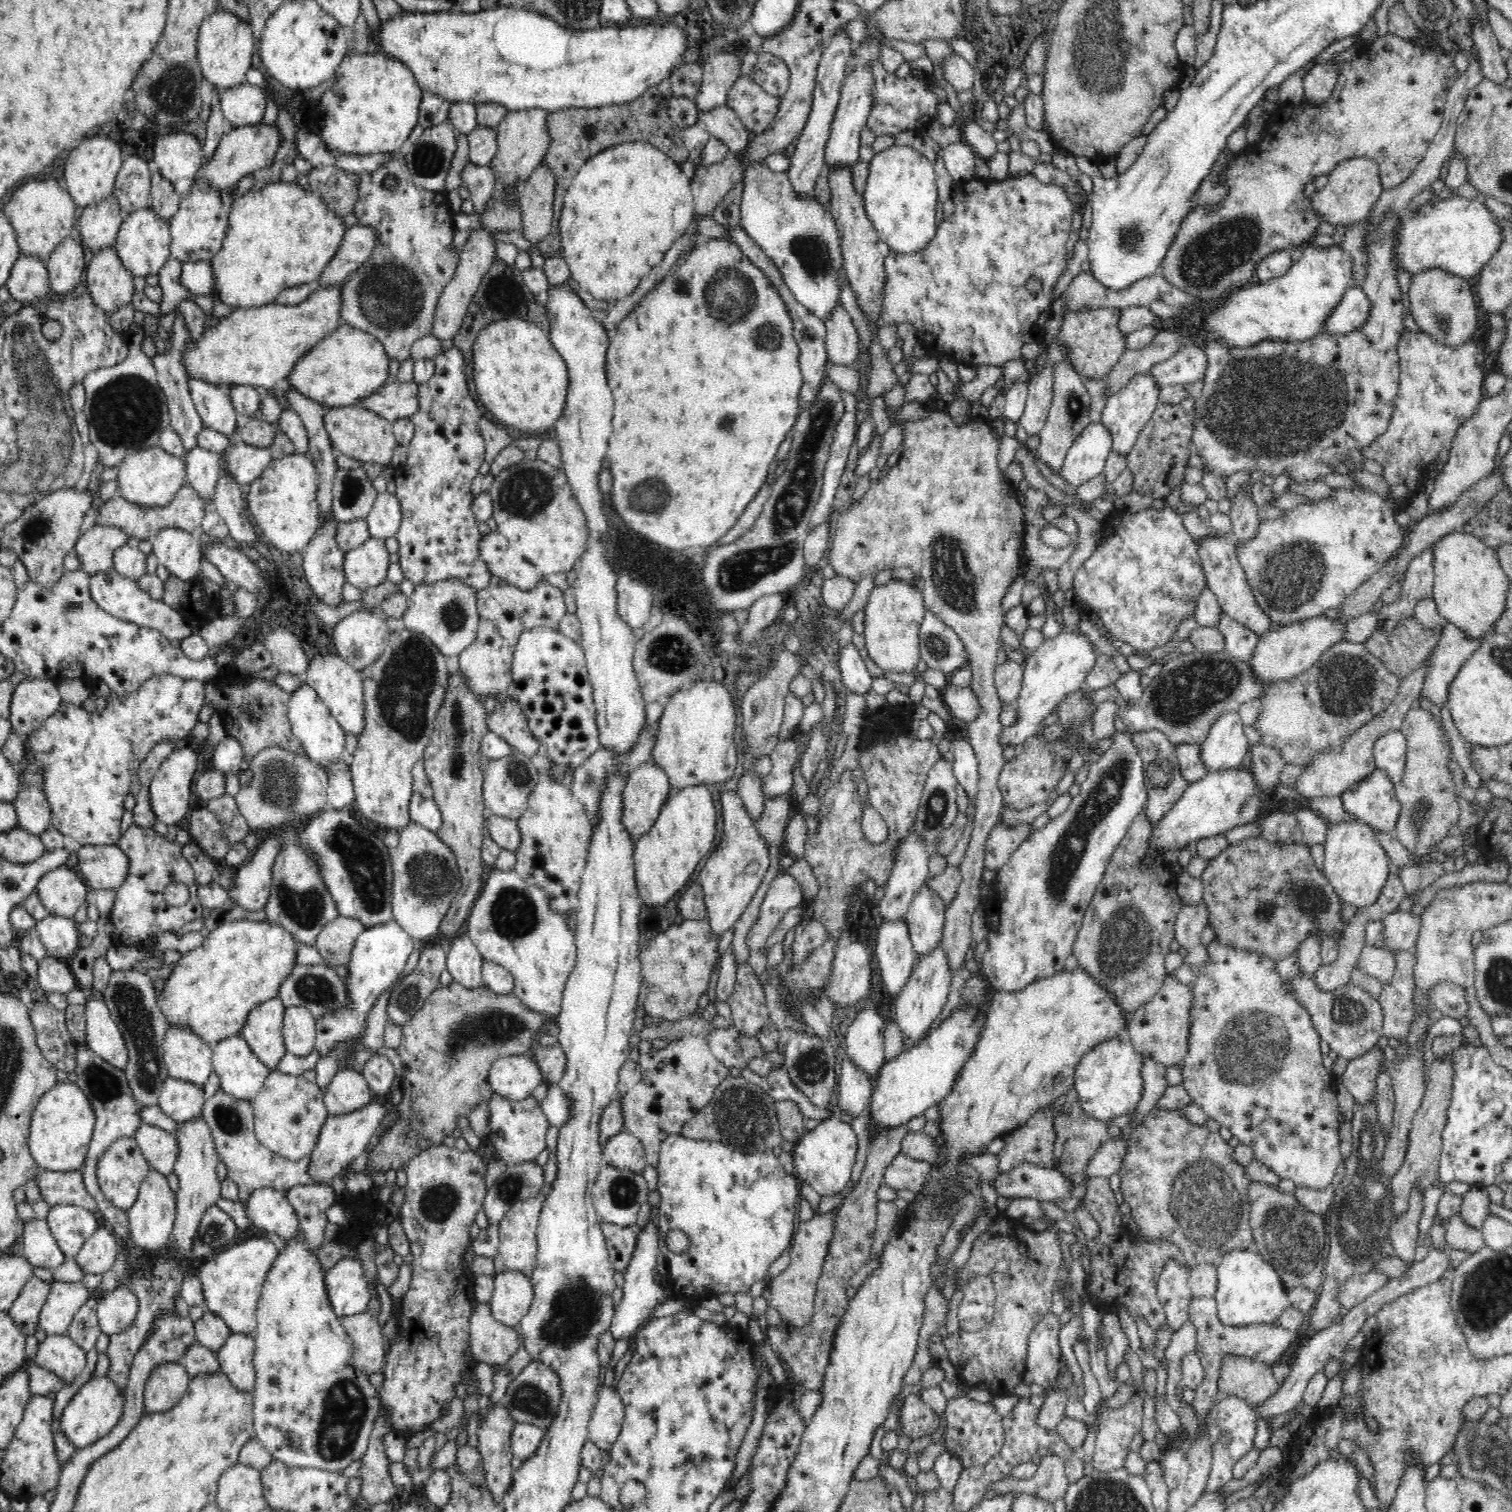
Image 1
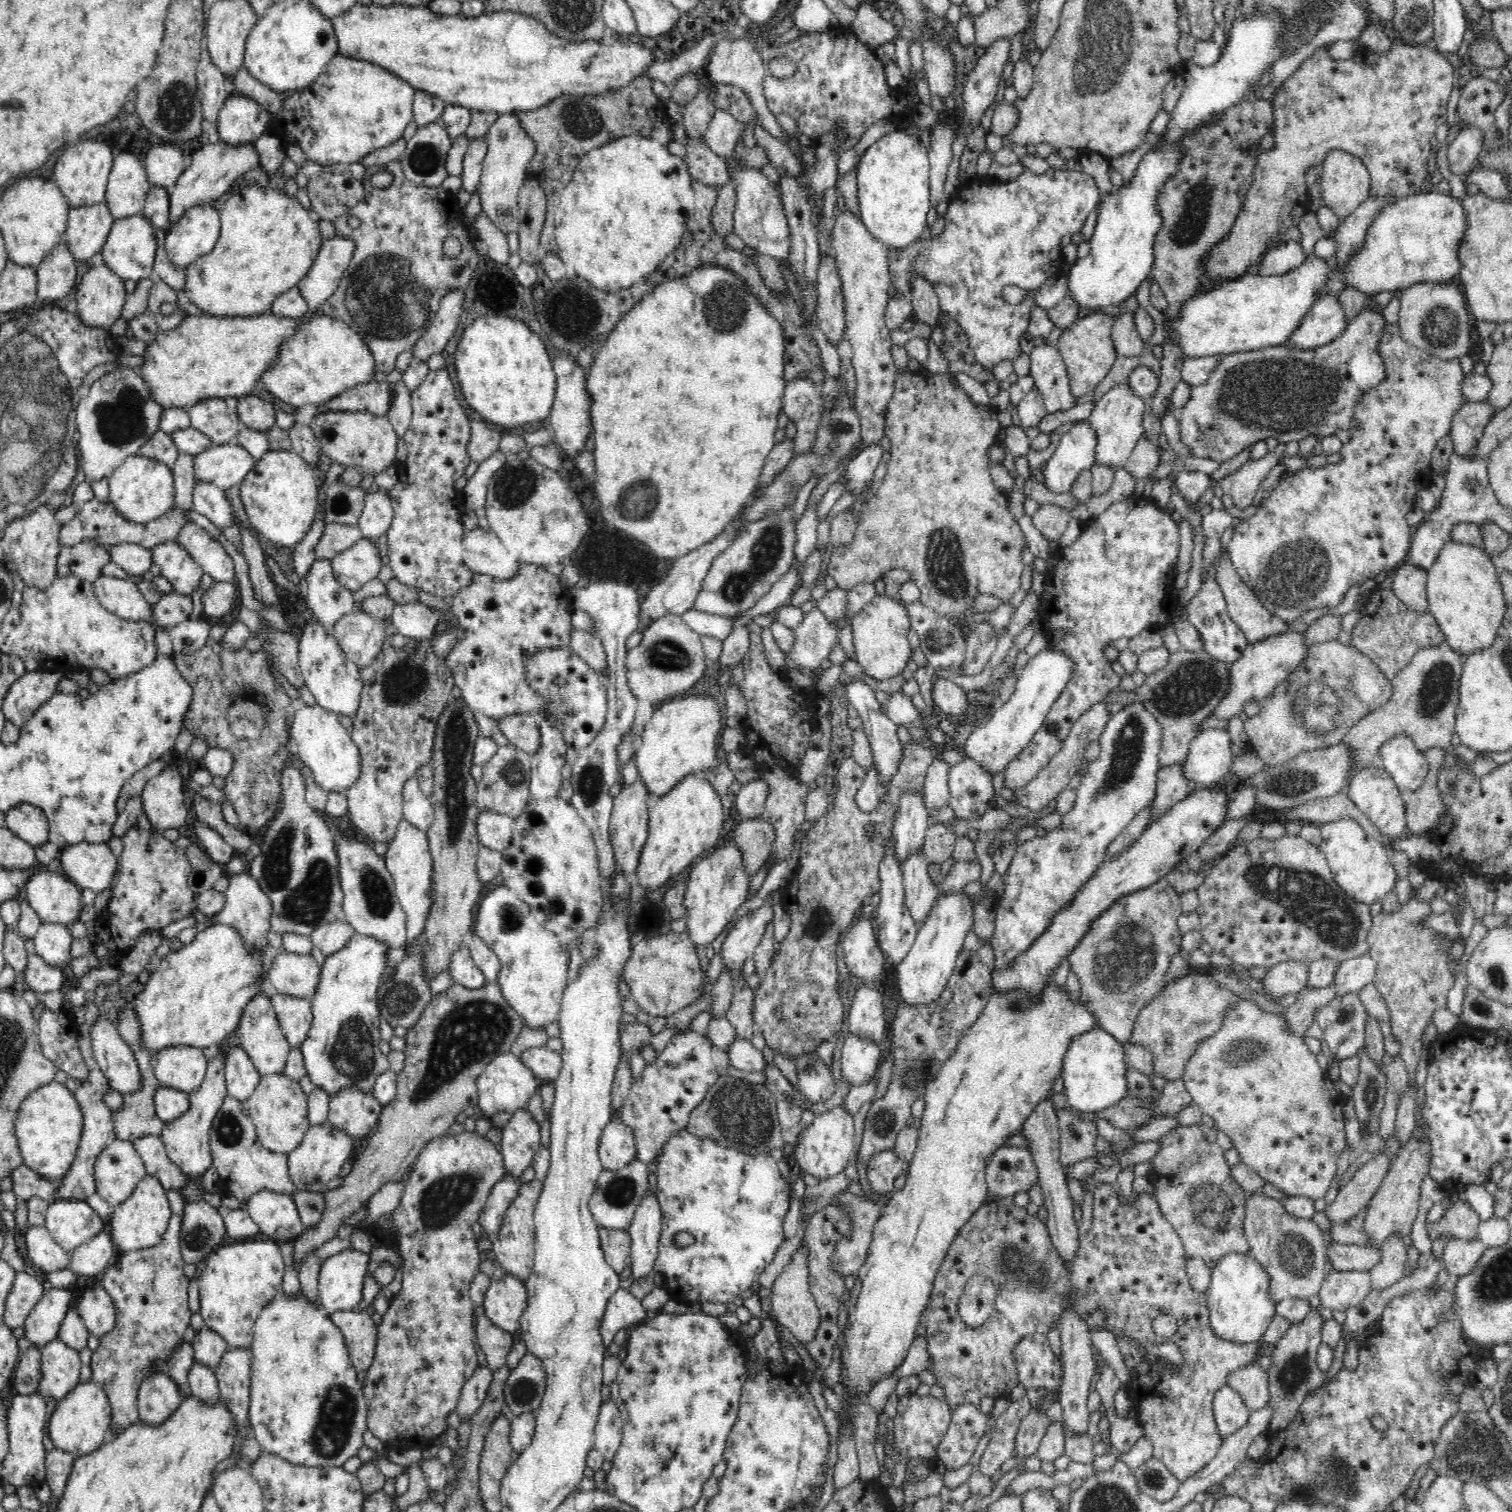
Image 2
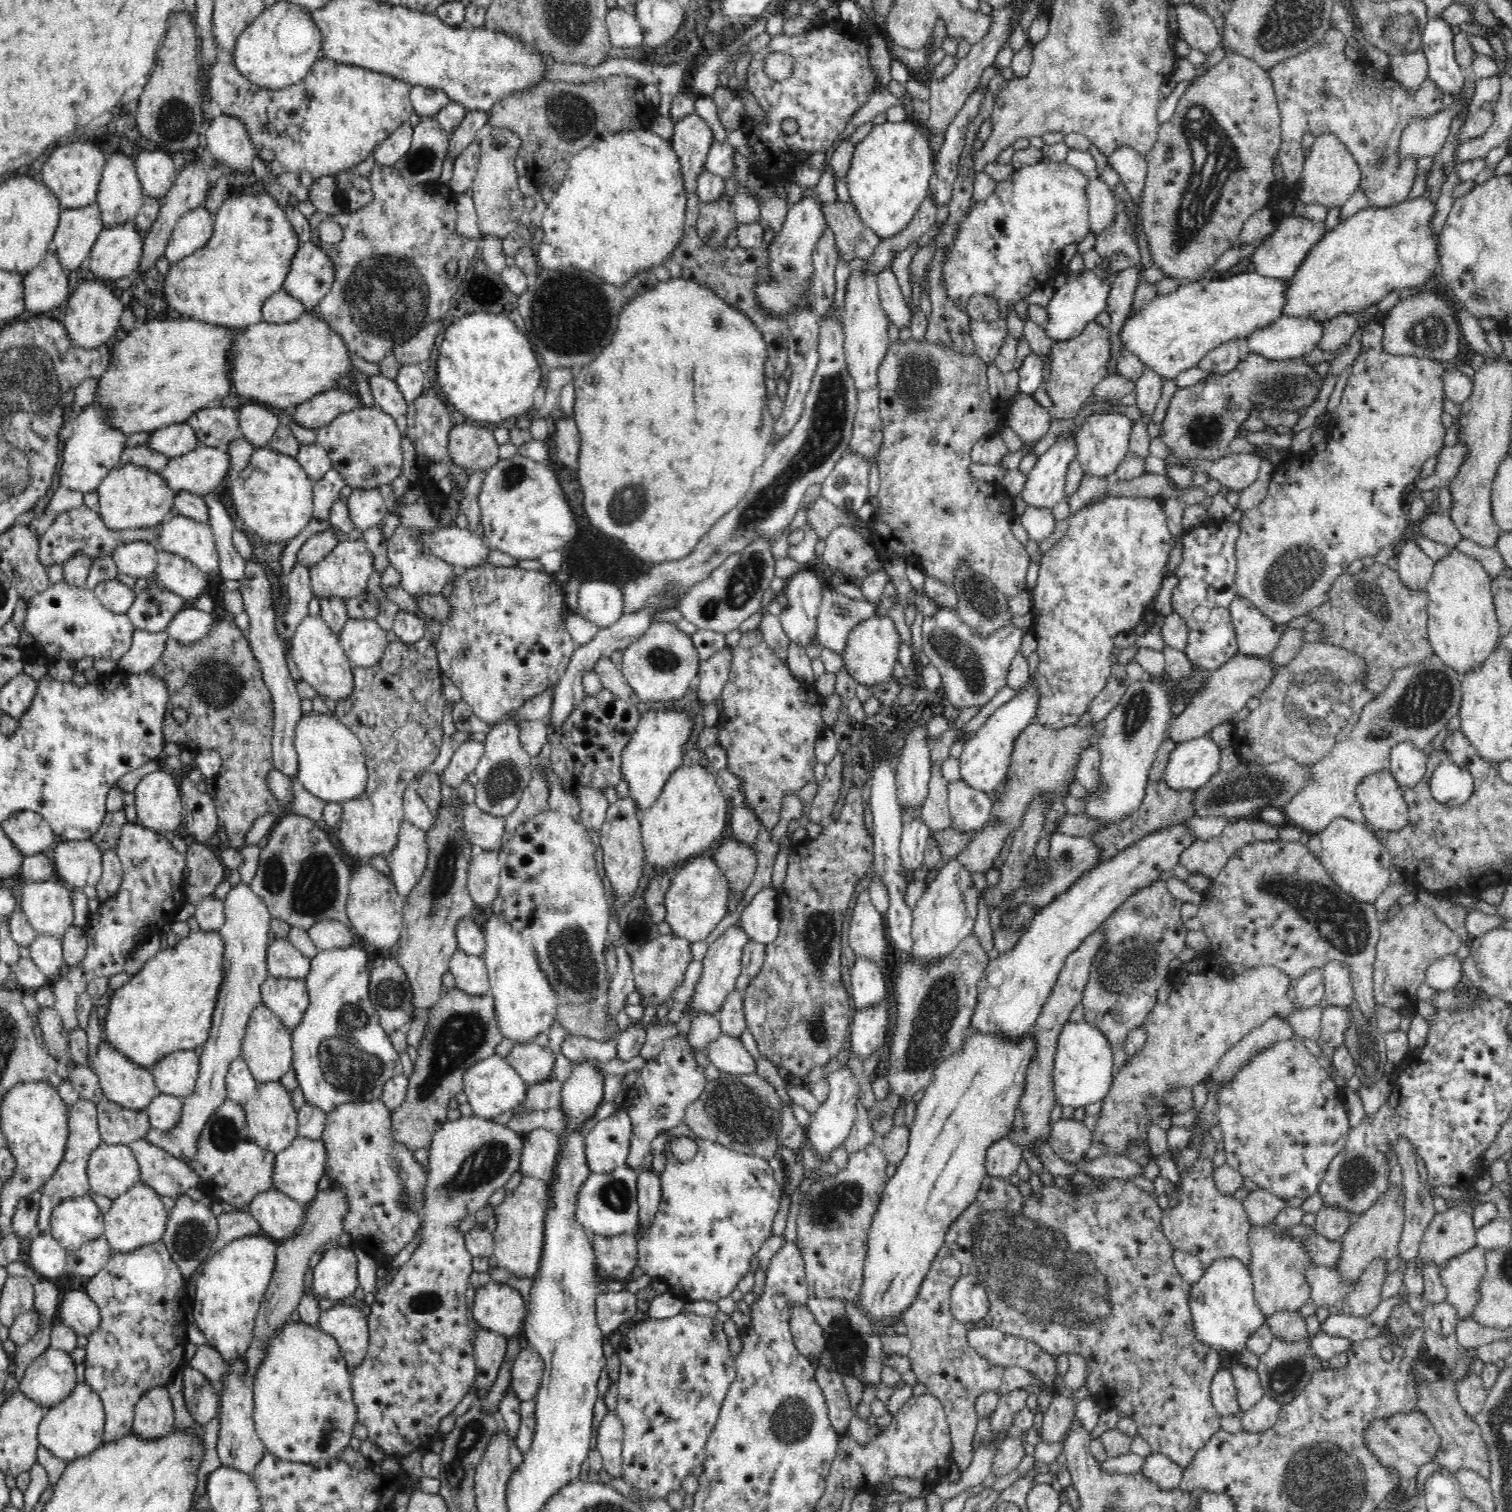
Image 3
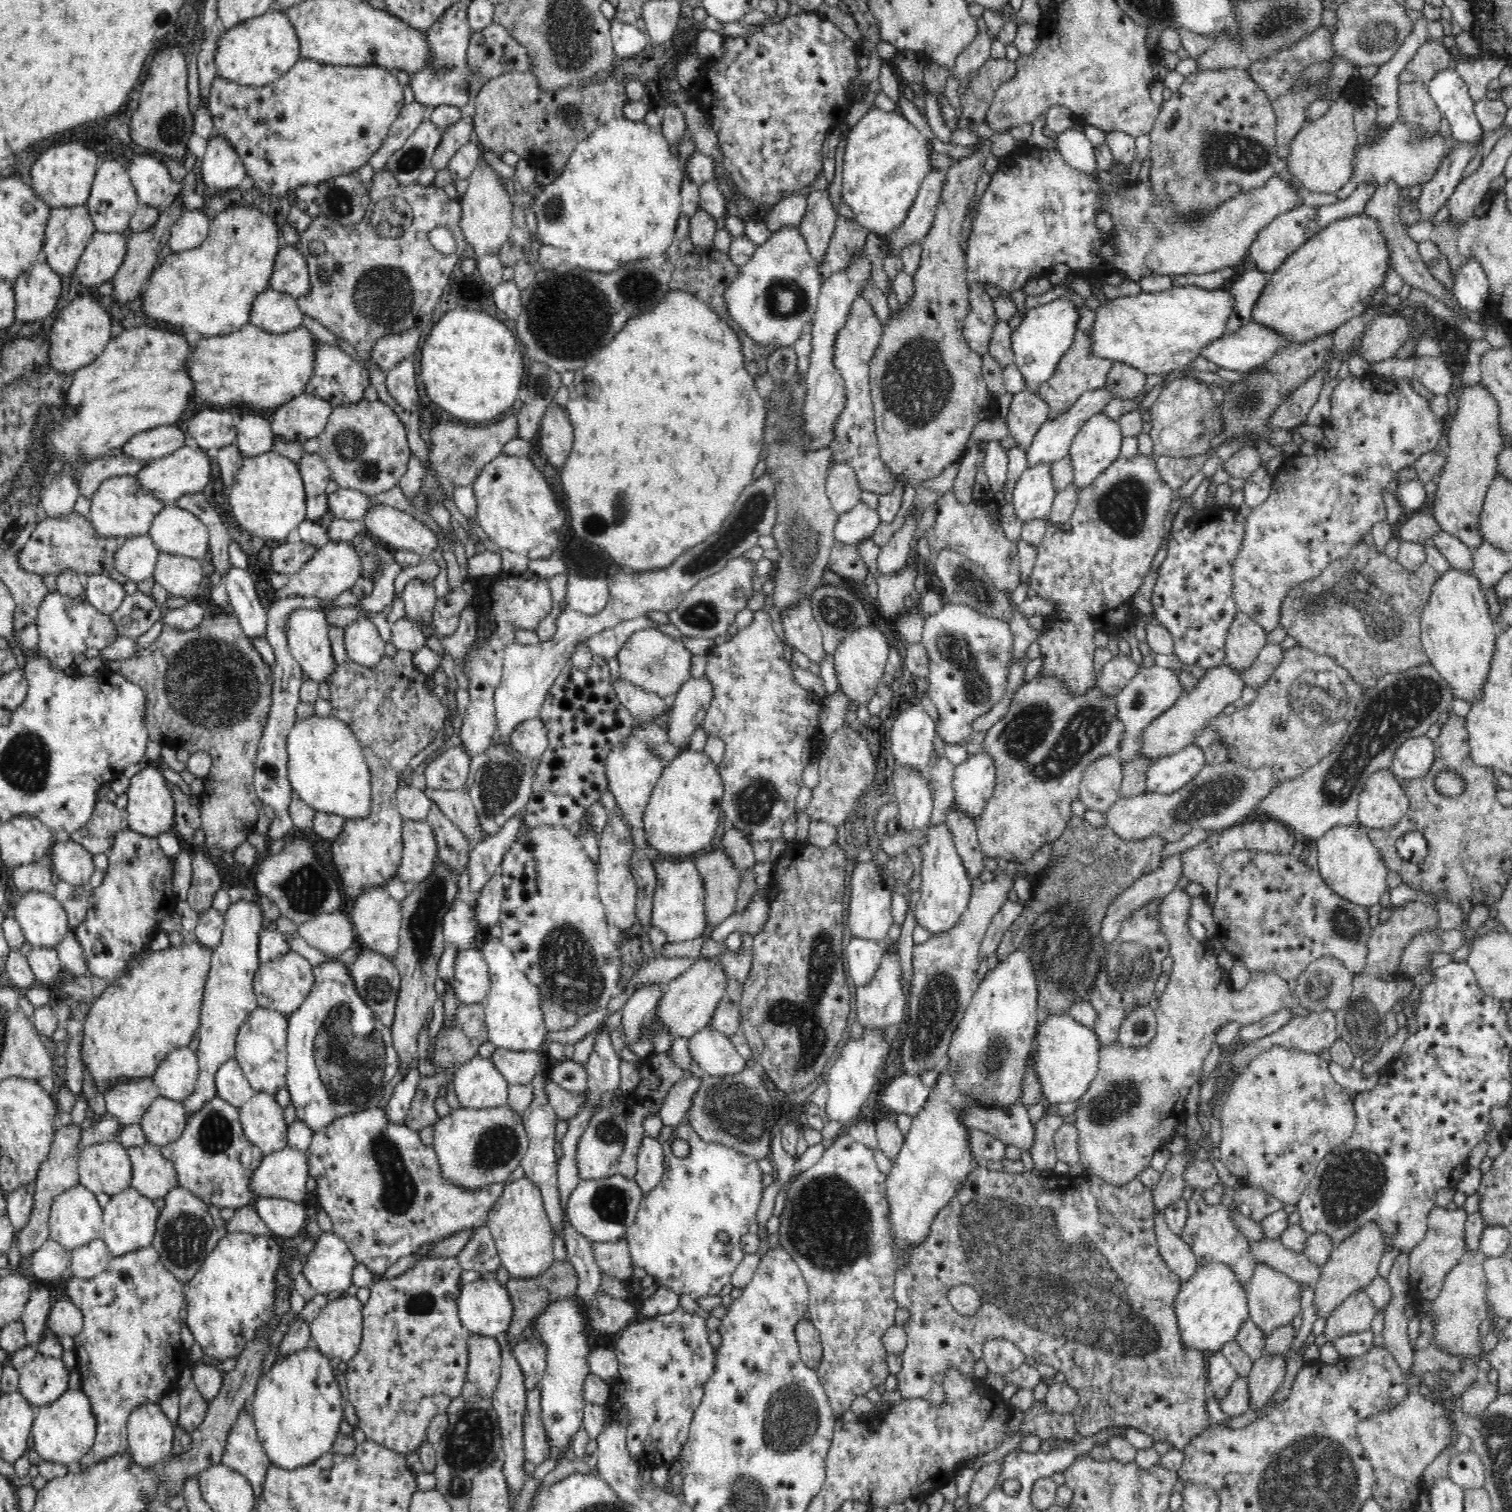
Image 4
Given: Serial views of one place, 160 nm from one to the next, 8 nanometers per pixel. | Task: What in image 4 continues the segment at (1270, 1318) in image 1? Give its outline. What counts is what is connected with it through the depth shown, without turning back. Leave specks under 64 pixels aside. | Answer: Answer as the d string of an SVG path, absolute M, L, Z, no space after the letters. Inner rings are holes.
M1217 1262L1198 1267L1190 1278L1182 1280L1172 1306L1174 1308L1175 1320L1178 1321L1179 1336L1182 1337L1182 1348L1184 1349L1202 1352L1209 1350L1213 1353L1220 1351L1226 1342L1236 1340L1240 1324L1244 1320L1249 1319L1246 1291L1239 1284L1234 1270L1230 1269L1228 1265Z

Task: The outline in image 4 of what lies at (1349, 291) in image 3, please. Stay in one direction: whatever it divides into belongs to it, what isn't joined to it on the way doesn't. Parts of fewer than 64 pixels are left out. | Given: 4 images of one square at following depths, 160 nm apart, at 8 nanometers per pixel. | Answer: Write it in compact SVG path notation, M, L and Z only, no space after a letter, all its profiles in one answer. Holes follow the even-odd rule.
M1366 214L1344 218L1298 247L1275 270L1272 283L1266 284L1251 308L1251 320L1282 336L1287 344L1313 341L1369 308L1390 268L1390 249L1379 223Z

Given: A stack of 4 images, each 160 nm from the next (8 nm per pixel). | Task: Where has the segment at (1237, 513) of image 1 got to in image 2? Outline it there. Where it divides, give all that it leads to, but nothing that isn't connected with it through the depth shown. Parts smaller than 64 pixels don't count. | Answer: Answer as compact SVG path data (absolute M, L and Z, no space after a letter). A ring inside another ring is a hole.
M1287 442L1278 443L1273 451L1269 451L1258 460L1249 460L1231 475L1222 477L1219 485L1223 492L1230 494L1233 506L1244 510L1252 505L1260 482L1266 478L1266 474L1278 464L1278 459L1283 455Z

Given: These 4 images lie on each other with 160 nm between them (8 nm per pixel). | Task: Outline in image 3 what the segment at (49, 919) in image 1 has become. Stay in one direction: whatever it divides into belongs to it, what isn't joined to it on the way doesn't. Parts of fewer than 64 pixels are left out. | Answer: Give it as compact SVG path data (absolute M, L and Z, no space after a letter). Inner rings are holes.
M40 935L31 942L29 949L31 960L44 975L52 980L59 976L60 968L64 964L61 937Z

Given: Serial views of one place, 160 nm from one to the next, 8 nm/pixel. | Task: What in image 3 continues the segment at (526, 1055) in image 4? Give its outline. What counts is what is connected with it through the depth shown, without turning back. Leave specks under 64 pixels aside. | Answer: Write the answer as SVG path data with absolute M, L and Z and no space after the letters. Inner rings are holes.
M534 1042L516 1044L508 1056L506 1064L522 1077L522 1081L533 1085L553 1077L556 1054L550 1047L543 1047Z

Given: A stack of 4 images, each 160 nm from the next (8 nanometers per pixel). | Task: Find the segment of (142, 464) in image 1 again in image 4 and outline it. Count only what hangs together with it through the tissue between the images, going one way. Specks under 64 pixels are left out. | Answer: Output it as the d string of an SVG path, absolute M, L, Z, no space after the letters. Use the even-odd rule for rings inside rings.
M131 475L110 477L102 481L90 499L91 507L86 517L90 521L91 528L94 528L100 537L116 537L120 541L124 538L148 534L154 516L164 506L158 498L143 492Z

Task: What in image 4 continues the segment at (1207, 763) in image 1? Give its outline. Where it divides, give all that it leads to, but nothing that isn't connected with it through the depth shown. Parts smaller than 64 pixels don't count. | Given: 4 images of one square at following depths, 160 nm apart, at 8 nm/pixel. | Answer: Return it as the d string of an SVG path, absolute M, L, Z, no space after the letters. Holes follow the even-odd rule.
M1192 743L1174 754L1156 759L1146 770L1146 791L1172 794L1186 786L1207 764L1202 750Z

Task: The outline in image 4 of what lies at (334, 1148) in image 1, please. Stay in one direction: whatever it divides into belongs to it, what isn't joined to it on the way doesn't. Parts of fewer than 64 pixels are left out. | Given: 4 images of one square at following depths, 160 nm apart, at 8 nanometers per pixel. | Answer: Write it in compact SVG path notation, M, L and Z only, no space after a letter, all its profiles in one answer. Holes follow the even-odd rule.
M286 1146L265 1158L252 1169L248 1178L252 1202L262 1197L286 1199L305 1203L306 1182L309 1174L306 1166L307 1150L301 1152Z

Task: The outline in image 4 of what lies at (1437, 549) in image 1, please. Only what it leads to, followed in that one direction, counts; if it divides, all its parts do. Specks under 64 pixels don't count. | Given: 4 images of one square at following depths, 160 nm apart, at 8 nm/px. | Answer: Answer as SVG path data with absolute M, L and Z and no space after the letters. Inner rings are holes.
M1450 567L1439 575L1421 614L1420 641L1430 666L1447 684L1454 699L1480 701L1490 672L1498 629L1478 578Z

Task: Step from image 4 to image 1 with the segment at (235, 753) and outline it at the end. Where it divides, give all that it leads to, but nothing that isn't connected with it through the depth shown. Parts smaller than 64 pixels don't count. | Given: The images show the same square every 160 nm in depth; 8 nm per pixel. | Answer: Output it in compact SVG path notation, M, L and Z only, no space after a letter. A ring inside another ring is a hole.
M216 678L208 682L204 698L206 702L216 706L223 722L225 736L238 740L238 744L242 745L244 775L240 777L241 788L249 786L253 781L252 771L247 766L253 761L253 756L262 749L280 747L290 752L301 753L301 743L294 736L288 717L292 696L282 691L274 681L254 680L248 686L242 686L236 682L236 678Z

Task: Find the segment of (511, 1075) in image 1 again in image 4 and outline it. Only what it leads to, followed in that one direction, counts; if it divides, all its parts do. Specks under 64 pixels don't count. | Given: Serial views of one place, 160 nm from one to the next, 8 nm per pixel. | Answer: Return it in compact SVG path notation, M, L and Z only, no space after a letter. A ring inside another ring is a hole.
M480 1055L457 1067L453 1084L462 1108L490 1109L508 1102L509 1082L489 1059Z

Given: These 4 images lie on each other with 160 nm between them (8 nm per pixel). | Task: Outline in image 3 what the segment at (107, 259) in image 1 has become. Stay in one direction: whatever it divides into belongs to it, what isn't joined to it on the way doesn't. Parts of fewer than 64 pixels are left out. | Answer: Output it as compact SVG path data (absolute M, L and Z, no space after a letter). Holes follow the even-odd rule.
M94 278L80 284L69 296L58 314L62 314L60 319L64 321L67 338L69 338L71 346L89 351L100 345L108 344L120 327L119 322L124 307L125 305L121 303L115 290L106 286L102 280Z

